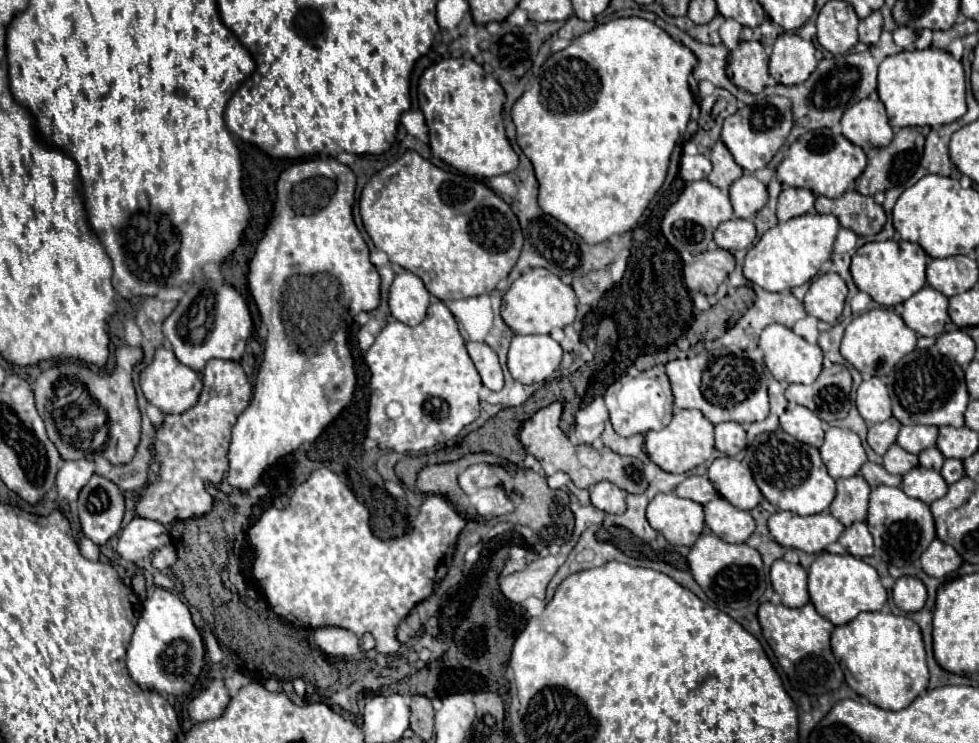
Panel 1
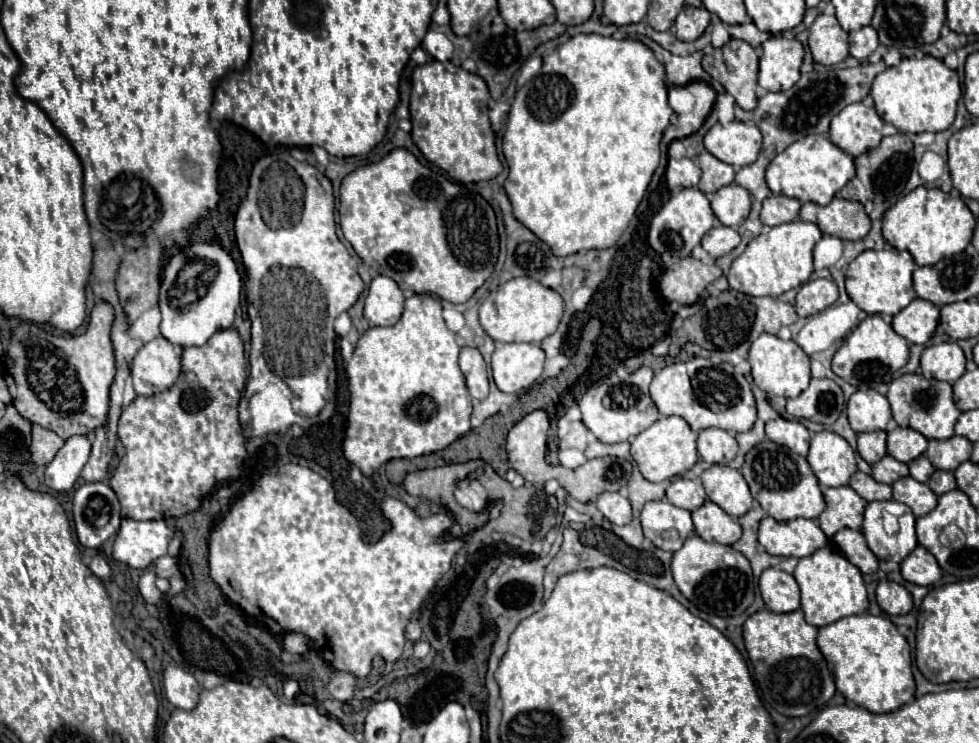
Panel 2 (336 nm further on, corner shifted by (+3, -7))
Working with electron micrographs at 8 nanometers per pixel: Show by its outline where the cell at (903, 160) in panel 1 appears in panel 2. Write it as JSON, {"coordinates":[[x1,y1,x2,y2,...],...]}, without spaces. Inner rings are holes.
{"coordinates":[[887,136,877,146,877,150,869,150,861,154,855,158,854,164,857,168,857,176,841,188,841,198,857,200,857,202,865,202,869,198,887,200,891,198,891,190,899,190,901,194,907,184,913,166,913,142,907,136]]}

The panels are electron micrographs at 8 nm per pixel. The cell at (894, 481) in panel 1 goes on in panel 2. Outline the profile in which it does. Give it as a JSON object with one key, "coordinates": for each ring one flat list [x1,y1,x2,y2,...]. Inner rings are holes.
{"coordinates":[[855,472,853,478,849,480,849,486,867,502,873,500,891,500,891,486,875,482,869,474]]}

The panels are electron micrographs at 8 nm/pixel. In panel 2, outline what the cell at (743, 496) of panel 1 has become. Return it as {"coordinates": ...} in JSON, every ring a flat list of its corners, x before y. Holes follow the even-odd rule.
{"coordinates":[[711,466,701,474,707,498,721,506,729,516,743,516,751,504,753,496,743,474,729,466]]}

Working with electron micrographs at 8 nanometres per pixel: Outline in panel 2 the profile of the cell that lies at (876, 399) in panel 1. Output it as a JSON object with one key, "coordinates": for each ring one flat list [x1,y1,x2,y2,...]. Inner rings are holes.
{"coordinates":[[859,388,847,402,847,418,857,434,887,430,891,420,891,406,877,390]]}

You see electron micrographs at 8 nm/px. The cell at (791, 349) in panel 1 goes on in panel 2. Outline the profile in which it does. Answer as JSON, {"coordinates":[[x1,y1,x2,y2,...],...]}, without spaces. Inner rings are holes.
{"coordinates":[[761,334,749,350,749,364,751,364,751,376,753,382,765,390,767,394,773,396,783,396,783,398,793,398,801,394,811,380,809,374,809,356,793,342,785,342,773,334]]}

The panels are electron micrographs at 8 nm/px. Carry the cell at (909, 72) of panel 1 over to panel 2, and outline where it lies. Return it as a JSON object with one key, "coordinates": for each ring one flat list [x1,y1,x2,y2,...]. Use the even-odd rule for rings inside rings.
{"coordinates":[[933,56,903,58,899,66,881,72,871,86,877,114,903,132,941,132,955,120,957,102,961,98,961,84,955,70,947,68]]}

